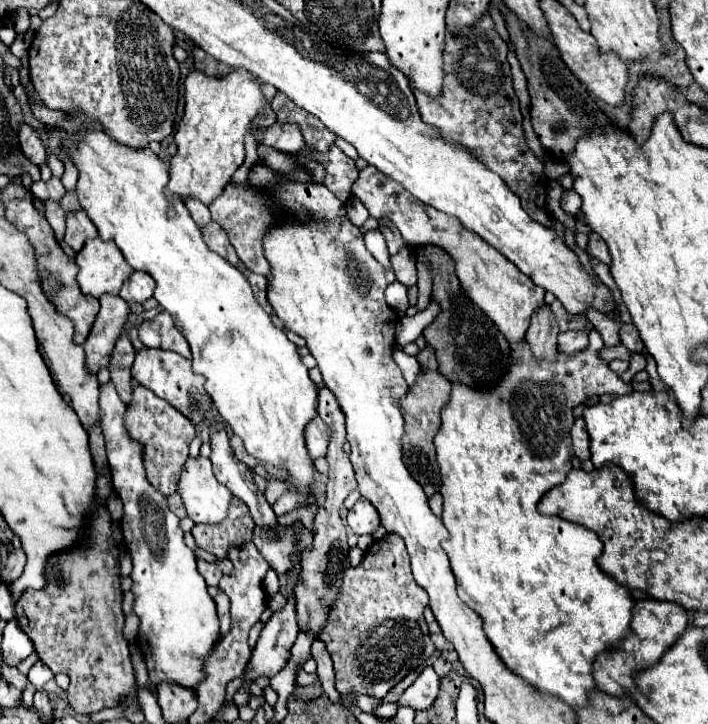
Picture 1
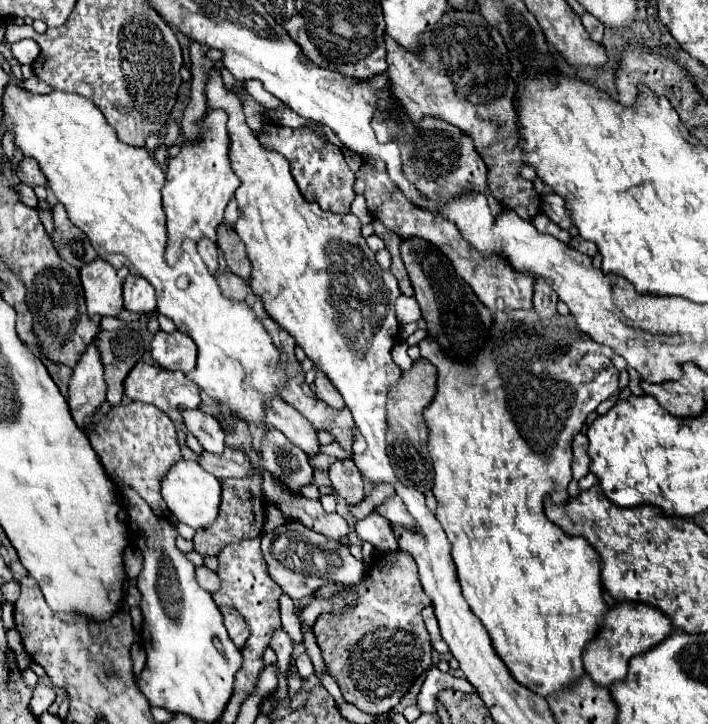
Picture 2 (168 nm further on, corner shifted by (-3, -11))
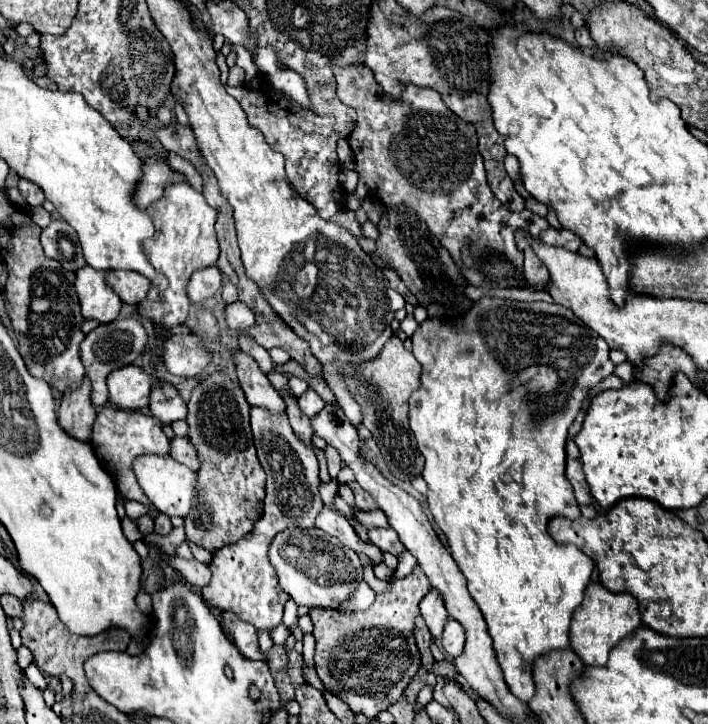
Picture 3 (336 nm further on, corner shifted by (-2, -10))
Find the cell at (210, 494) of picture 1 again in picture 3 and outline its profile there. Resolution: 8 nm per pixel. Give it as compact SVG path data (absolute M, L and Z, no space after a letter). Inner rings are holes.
M141 455L141 457L135 457L133 471L135 471L139 487L143 489L143 493L147 495L147 499L155 505L159 513L165 513L169 517L187 515L193 503L195 483L197 483L197 475L191 469L177 463L171 455Z

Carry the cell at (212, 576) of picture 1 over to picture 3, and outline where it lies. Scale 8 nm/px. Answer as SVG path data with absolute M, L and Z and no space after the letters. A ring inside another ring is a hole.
M171 557L171 565L191 583L197 587L205 587L211 579L211 571L205 563L199 563L197 559L181 559L181 557Z

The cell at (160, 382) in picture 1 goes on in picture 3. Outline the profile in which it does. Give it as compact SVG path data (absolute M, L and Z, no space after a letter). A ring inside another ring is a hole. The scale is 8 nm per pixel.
M135 365L121 367L119 371L111 371L107 375L107 389L109 389L109 403L119 409L137 411L149 405L149 393L153 385L153 375L147 375Z

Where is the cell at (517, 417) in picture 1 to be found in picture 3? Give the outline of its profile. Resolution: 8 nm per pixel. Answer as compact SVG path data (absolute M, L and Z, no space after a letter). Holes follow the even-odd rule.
M481 297L471 305L471 311L467 311L467 315L459 315L459 319L453 319L451 323L443 323L441 319L427 317L413 333L411 341L413 341L411 353L421 363L421 377L419 377L419 387L409 397L409 427L417 439L417 447L421 455L425 457L425 467L421 475L427 481L429 511L433 513L437 527L447 535L449 551L467 579L467 587L473 601L477 603L477 607L481 609L487 621L487 629L493 639L493 647L499 657L499 665L503 669L507 687L517 699L529 703L531 697L535 695L531 665L539 655L545 655L549 649L569 647L571 615L573 609L581 605L583 591L593 571L593 561L587 559L583 551L579 551L573 545L557 545L551 539L551 535L547 533L547 523L556 516L564 516L571 520L581 516L573 487L565 477L565 439L567 439L567 429L575 421L589 389L595 387L605 377L613 375L615 365L609 361L609 345L605 343L603 337L599 337L593 329L589 329L571 309L563 305L561 307L545 305L543 301L525 303L525 301L511 301L499 297Z

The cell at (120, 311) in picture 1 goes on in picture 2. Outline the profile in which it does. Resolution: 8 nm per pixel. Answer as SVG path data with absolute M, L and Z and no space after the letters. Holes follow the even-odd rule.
M94 340L74 366L74 376L70 380L68 406L80 428L86 428L92 422L92 414L106 400L106 388L104 364Z

